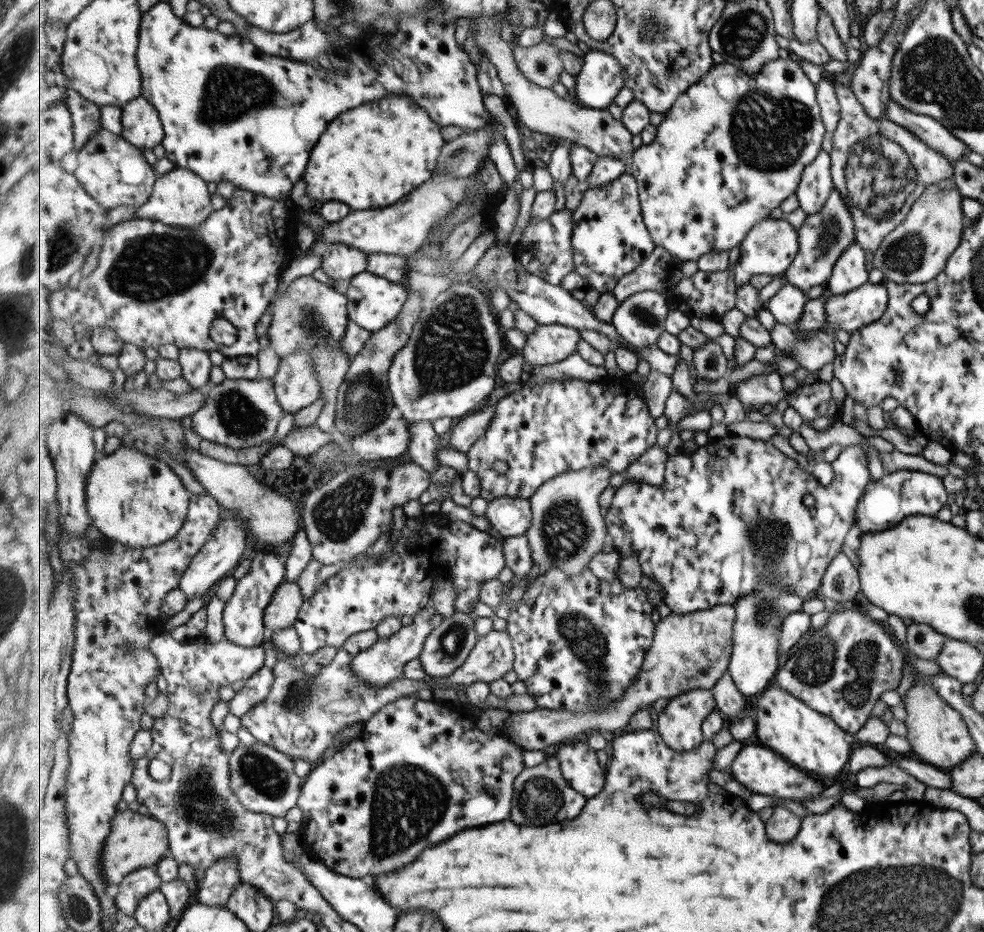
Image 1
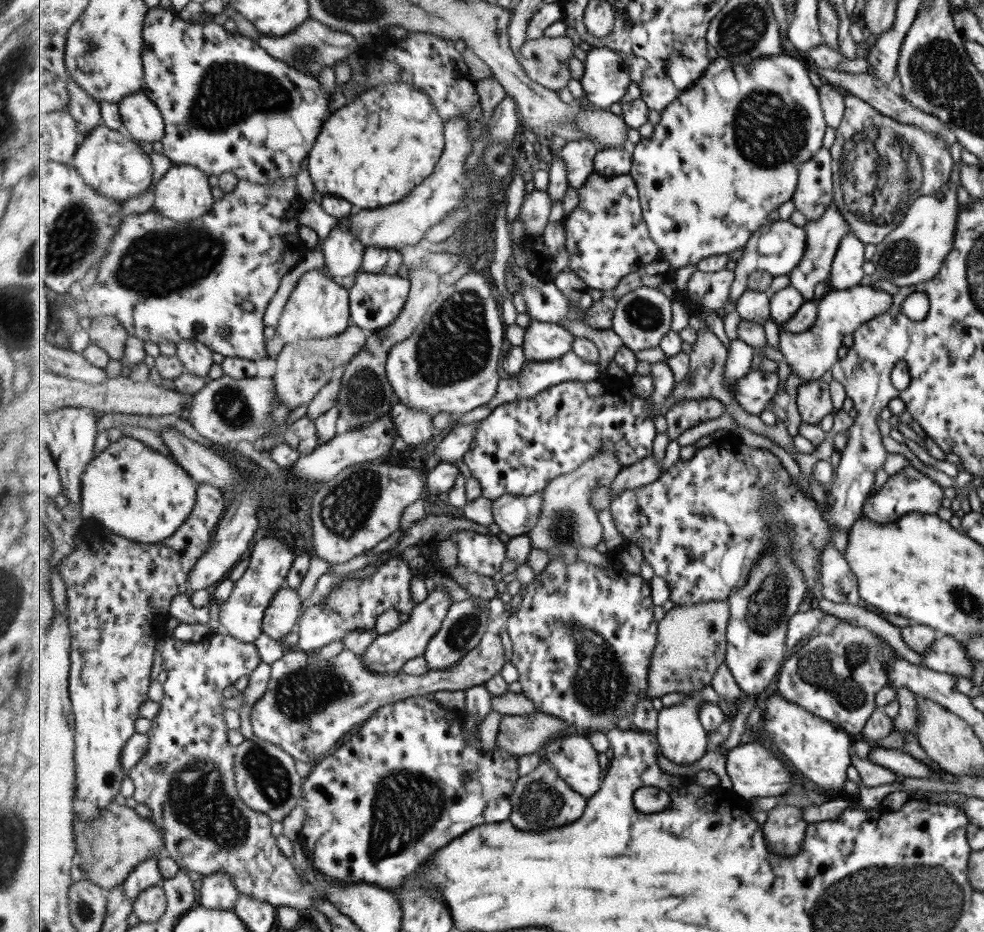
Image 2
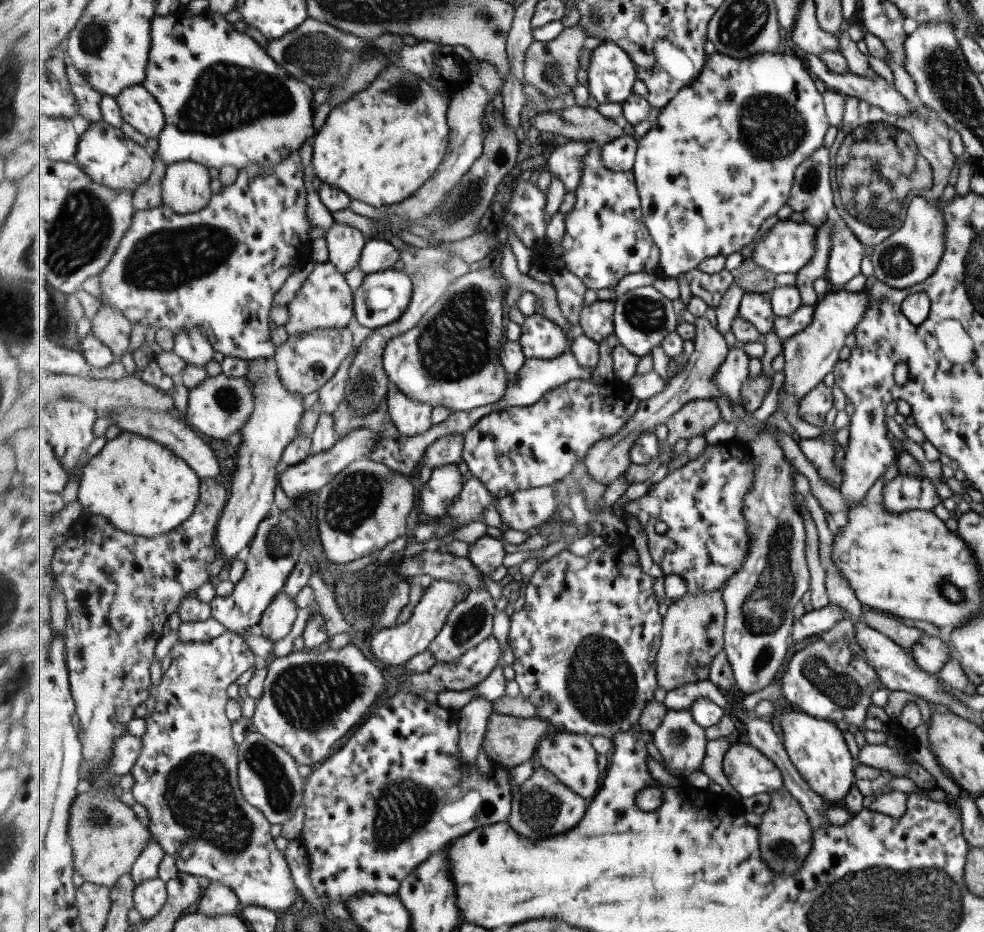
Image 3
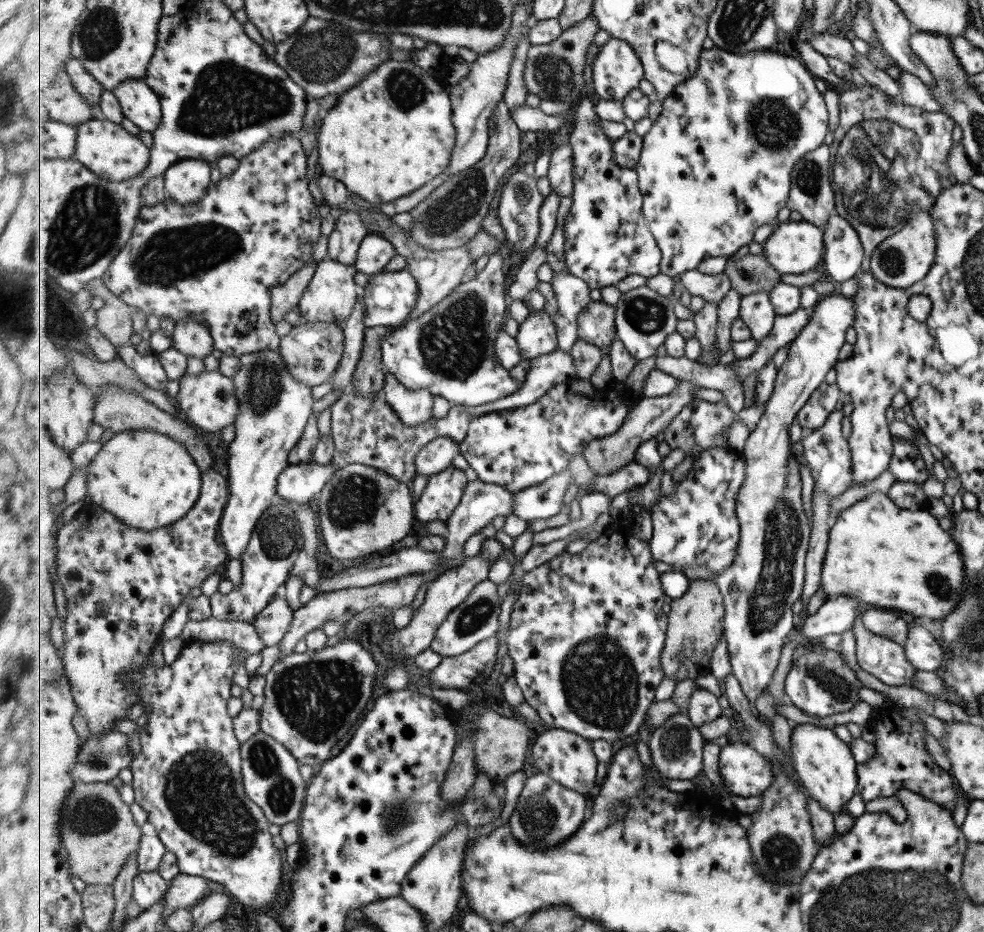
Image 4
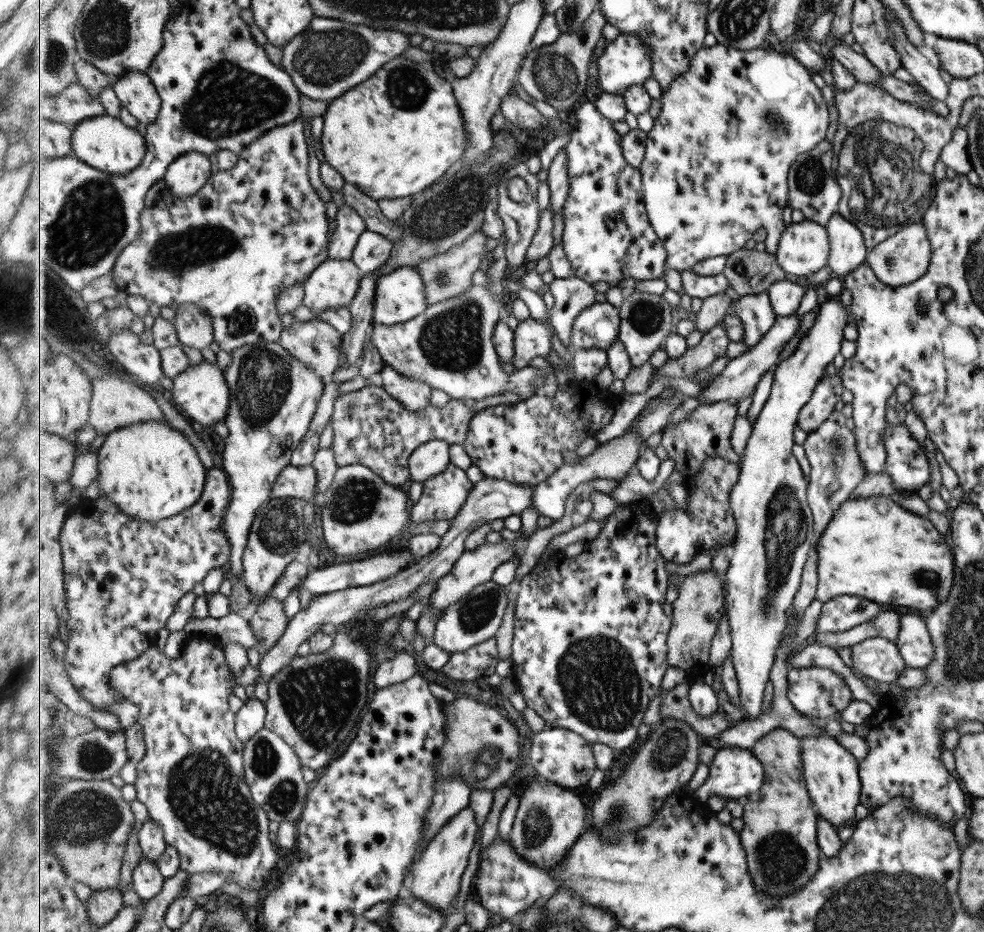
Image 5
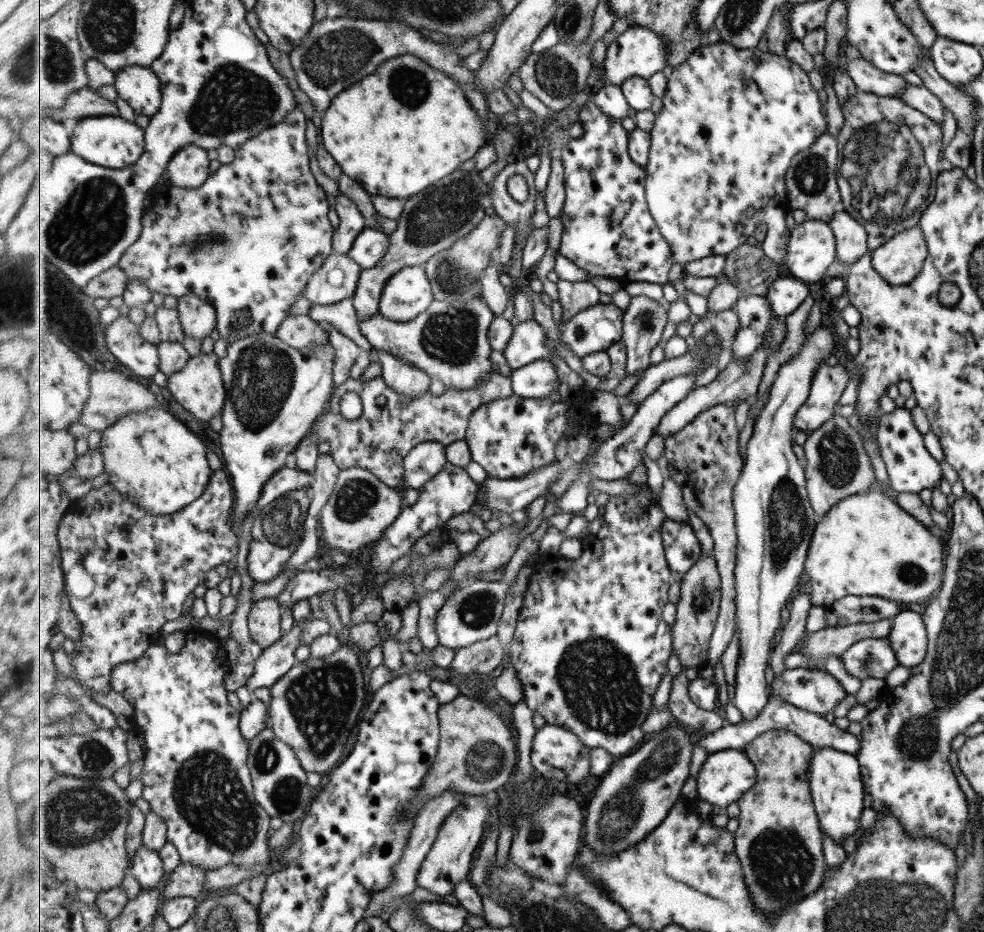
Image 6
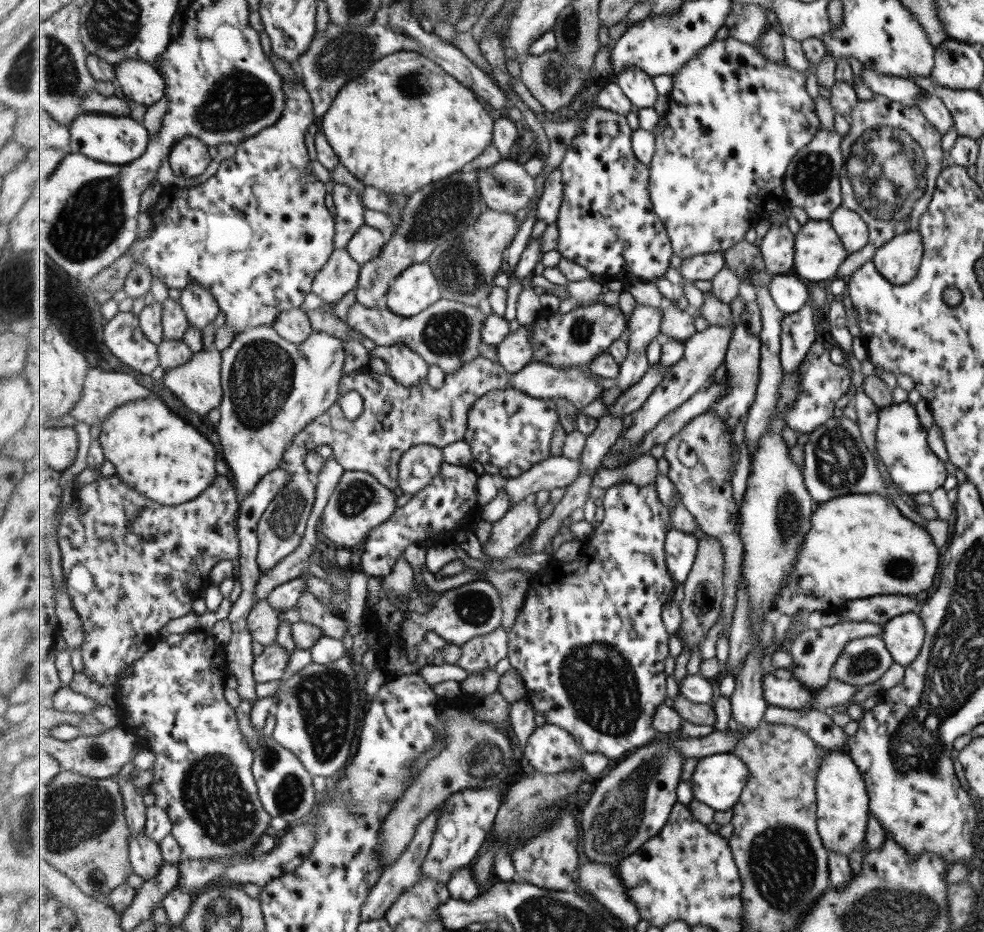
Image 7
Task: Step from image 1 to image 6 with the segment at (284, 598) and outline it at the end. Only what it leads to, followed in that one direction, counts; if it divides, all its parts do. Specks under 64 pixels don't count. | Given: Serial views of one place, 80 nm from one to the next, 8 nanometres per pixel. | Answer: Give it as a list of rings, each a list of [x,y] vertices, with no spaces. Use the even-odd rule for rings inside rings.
[[[270,596],[256,601],[249,613],[248,625],[252,640],[263,650],[275,645],[284,636],[282,625],[283,606]]]

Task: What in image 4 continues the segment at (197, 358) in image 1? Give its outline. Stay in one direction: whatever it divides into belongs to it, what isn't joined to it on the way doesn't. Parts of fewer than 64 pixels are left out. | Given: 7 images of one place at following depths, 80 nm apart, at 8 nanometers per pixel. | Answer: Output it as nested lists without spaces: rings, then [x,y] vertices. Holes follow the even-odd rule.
[[[195,319],[180,321],[171,337],[173,347],[189,357],[207,359],[215,350],[215,342],[209,328]]]

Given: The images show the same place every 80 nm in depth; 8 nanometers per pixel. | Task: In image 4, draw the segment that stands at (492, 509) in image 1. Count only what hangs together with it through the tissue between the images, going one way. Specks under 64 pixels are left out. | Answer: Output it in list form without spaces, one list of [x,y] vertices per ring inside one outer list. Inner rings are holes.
[[[567,469],[565,472],[553,475],[543,485],[530,486],[514,494],[514,511],[518,518],[526,524],[553,518],[563,510],[563,498],[572,479]]]

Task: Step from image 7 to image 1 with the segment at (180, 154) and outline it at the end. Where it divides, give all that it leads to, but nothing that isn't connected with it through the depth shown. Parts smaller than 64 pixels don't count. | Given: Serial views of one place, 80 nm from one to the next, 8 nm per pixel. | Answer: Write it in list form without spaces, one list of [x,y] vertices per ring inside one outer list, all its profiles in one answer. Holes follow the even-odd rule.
[[[176,167],[156,180],[152,197],[139,207],[136,218],[151,218],[169,226],[202,228],[213,212],[211,206],[212,185],[188,168]]]

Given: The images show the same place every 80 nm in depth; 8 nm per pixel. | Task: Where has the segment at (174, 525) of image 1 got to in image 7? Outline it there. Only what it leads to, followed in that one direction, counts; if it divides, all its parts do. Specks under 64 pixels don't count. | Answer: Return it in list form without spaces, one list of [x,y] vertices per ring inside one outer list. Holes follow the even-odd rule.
[[[153,393],[149,398],[142,398],[141,400],[130,402],[125,406],[120,406],[115,412],[113,412],[113,415],[111,415],[107,421],[103,422],[103,426],[101,426],[101,428],[102,432],[99,439],[106,459],[109,460],[116,469],[115,474],[120,476],[121,480],[126,482],[131,488],[138,490],[143,496],[146,496],[163,506],[177,506],[178,504],[184,504],[185,502],[196,500],[196,498],[200,497],[213,484],[213,481],[216,480],[216,476],[218,474],[215,464],[217,464],[217,456],[221,457],[221,454],[217,454],[217,451],[215,451],[215,445],[211,443],[211,440],[209,441],[207,437],[201,434],[195,426],[191,426],[189,422],[185,422],[183,418],[174,414],[174,412],[171,411],[171,408],[167,408],[167,404],[164,404],[161,400],[159,400],[159,398],[153,398]]]

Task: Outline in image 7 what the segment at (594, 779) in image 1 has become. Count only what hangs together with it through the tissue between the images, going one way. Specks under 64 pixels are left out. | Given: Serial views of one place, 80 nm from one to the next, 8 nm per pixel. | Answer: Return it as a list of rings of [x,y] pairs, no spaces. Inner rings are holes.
[[[549,722],[535,729],[523,753],[535,770],[547,774],[584,768],[585,750],[577,739],[564,727]]]

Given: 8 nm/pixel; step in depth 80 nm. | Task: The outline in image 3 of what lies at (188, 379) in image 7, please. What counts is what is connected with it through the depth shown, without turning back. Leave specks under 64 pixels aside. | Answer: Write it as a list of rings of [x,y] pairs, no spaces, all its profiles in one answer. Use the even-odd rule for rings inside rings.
[[[221,372],[217,376],[208,375],[205,382],[189,390],[185,420],[208,437],[227,440],[233,434],[241,434],[245,423],[253,417],[253,412],[256,412],[256,394],[252,382],[245,377],[228,377]]]

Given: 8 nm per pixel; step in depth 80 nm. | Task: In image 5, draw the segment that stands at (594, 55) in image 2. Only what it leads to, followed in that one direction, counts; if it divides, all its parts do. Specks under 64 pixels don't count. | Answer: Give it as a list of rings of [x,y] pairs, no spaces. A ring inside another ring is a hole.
[[[621,33],[616,39],[608,41],[602,55],[597,59],[600,88],[611,94],[624,94],[633,85],[644,85],[653,76],[652,58],[647,42],[640,37]]]

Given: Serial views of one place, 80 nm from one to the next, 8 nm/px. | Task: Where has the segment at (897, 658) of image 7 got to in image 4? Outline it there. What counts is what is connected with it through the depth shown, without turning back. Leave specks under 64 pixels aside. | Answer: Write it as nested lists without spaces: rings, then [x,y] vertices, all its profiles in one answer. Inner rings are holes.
[[[906,618],[907,638],[902,645],[907,660],[916,668],[933,672],[941,664],[942,648],[925,627],[913,625]]]

